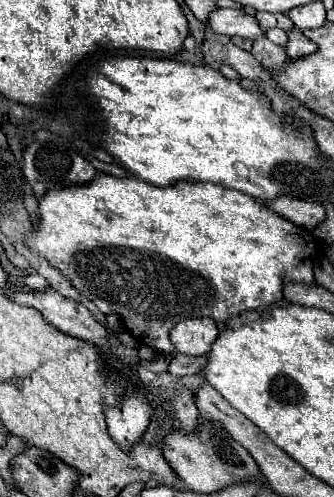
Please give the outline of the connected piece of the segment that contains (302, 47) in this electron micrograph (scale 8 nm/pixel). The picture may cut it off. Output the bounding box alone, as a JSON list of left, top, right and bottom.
[286,29,318,59]

